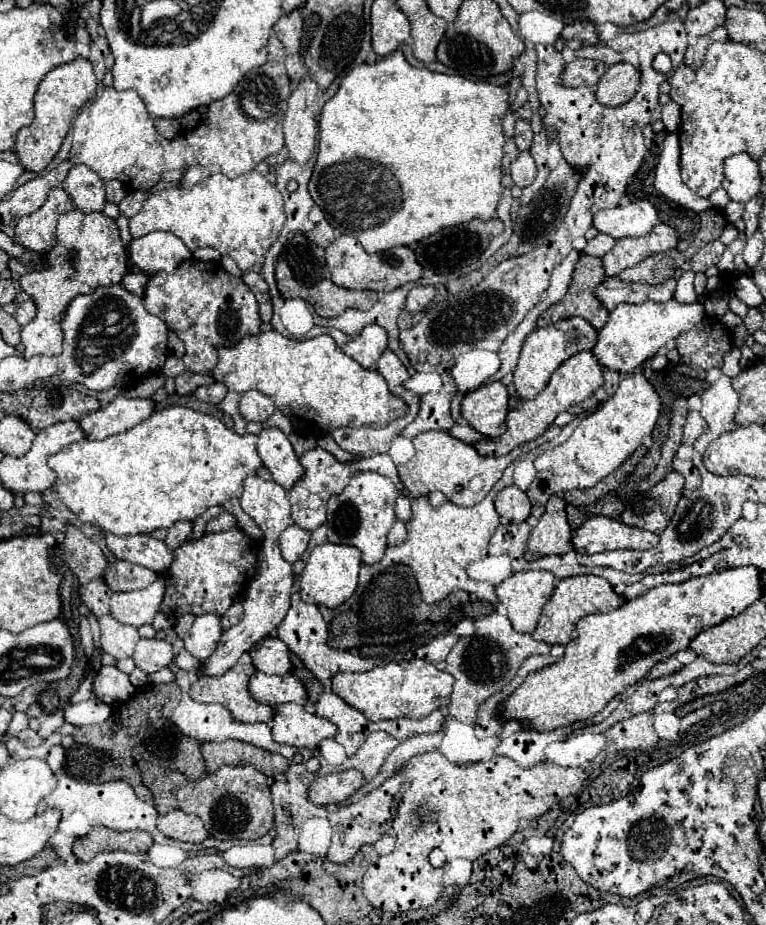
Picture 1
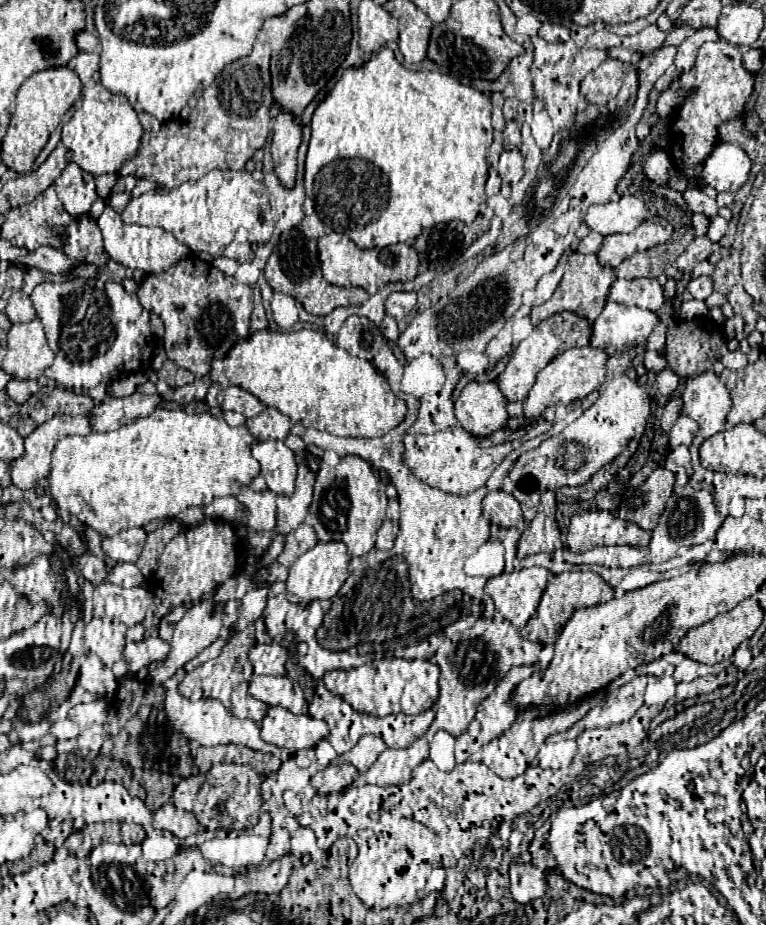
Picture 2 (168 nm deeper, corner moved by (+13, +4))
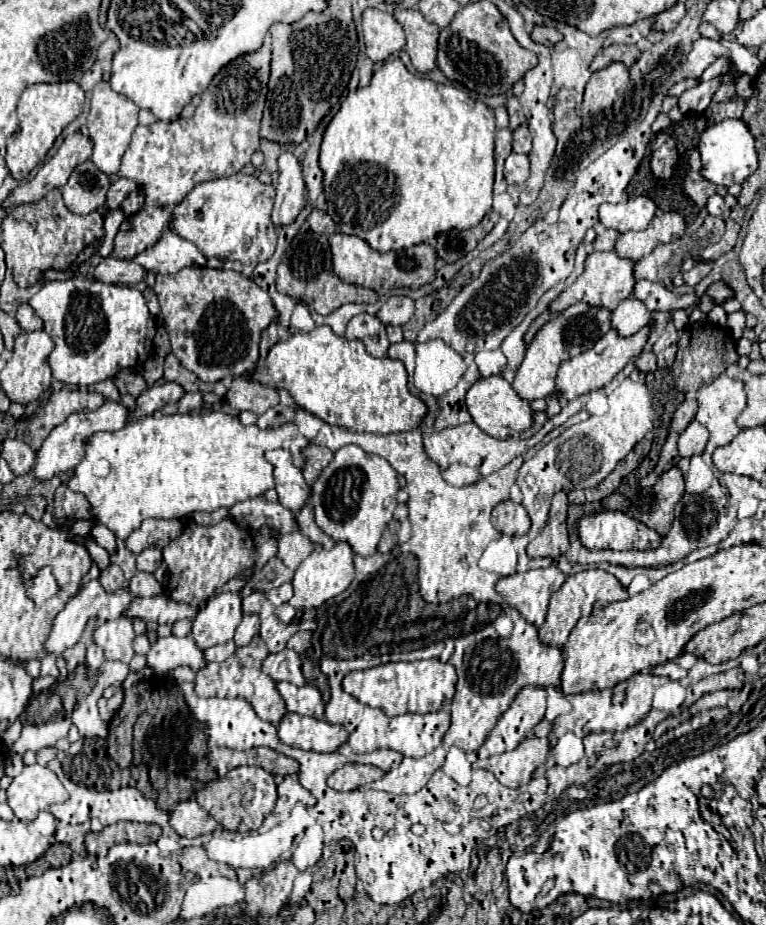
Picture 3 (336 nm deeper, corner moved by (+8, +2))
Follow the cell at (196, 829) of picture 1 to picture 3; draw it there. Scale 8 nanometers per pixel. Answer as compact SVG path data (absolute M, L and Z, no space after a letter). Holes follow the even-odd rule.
M185 800L181 802L173 812L171 812L171 826L175 832L183 838L197 838L201 834L215 832L219 826L209 812L205 812L195 800Z

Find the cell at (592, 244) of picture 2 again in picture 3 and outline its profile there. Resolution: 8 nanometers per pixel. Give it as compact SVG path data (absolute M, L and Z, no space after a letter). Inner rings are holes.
M606 229L605 232L598 235L593 242L594 250L597 251L611 251L614 249L618 232L613 229Z

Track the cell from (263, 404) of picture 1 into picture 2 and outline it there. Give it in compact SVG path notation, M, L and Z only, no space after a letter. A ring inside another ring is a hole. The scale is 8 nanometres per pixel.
M228 386L224 390L222 410L234 410L234 412L240 412L242 416L246 416L246 418L252 418L252 416L258 416L260 412L264 412L266 406L256 396L242 390L240 386Z

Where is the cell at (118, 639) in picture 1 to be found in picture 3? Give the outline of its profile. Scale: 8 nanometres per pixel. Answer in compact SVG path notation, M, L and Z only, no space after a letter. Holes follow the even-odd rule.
M121 616L117 620L105 622L95 630L95 644L103 648L107 660L129 662L133 658L133 624L129 618Z

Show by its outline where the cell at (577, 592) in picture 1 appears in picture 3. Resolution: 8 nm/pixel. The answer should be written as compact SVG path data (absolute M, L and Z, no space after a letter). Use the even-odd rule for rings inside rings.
M593 568L593 570L583 570L579 574L573 574L565 580L565 584L551 596L551 604L547 610L547 620L545 624L539 628L539 638L541 642L549 644L549 646L557 646L563 648L567 644L567 638L571 634L571 630L575 628L577 620L584 616L589 616L594 608L603 608L611 602L617 600L627 600L627 588L609 572Z

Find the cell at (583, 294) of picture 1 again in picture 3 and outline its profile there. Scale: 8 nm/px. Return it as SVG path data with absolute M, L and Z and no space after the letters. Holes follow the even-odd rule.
M593 252L593 254L589 254L587 262L585 262L585 272L549 306L551 314L555 316L577 302L585 302L589 306L605 306L609 310L615 310L621 300L625 300L633 294L633 286L635 286L633 266L635 266L633 260L621 258L621 256L617 256L617 252Z

